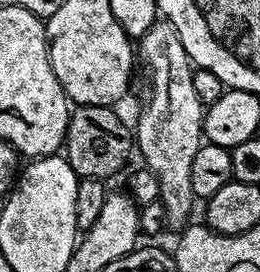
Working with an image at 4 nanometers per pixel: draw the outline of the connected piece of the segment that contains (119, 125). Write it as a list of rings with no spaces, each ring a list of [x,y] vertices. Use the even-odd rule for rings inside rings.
[[[75,105],[70,112],[70,123],[66,129],[64,157],[74,169],[79,179],[100,178],[110,180],[126,166],[126,161],[136,150],[136,138],[128,127],[122,123],[117,109],[108,106]]]

